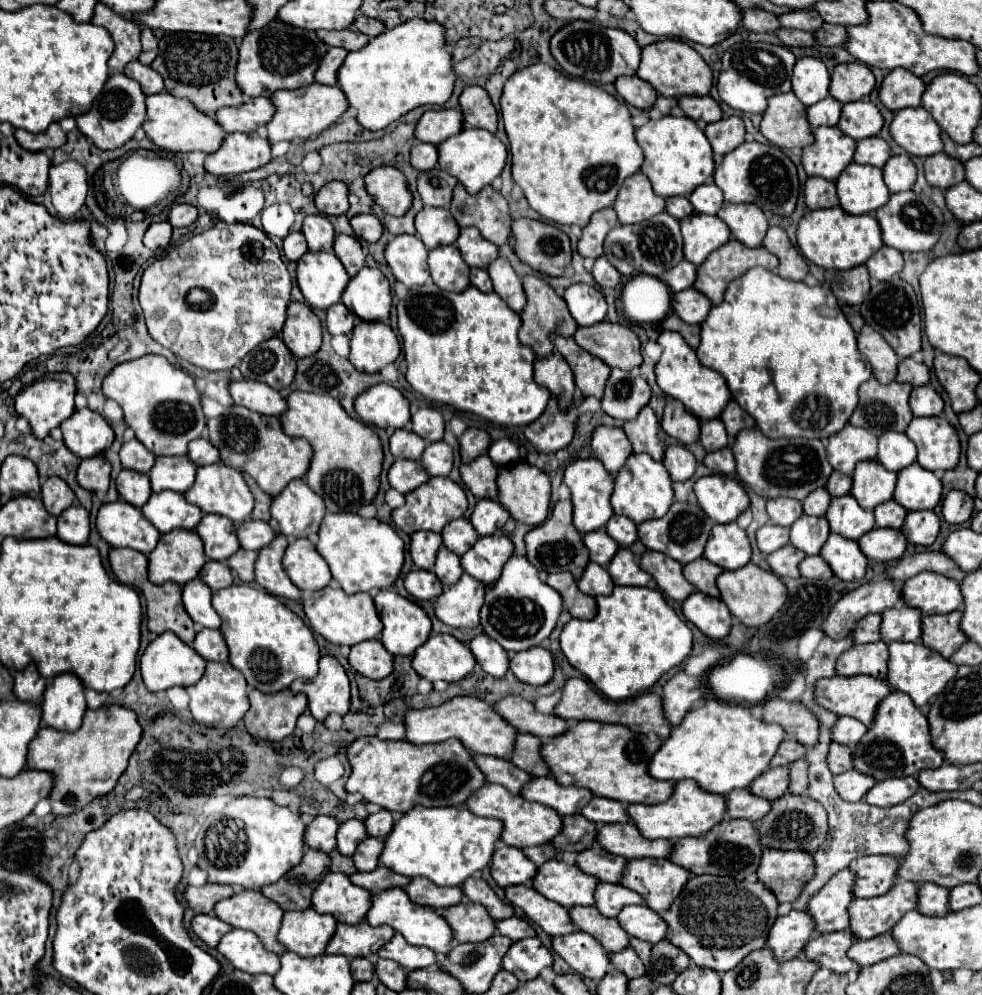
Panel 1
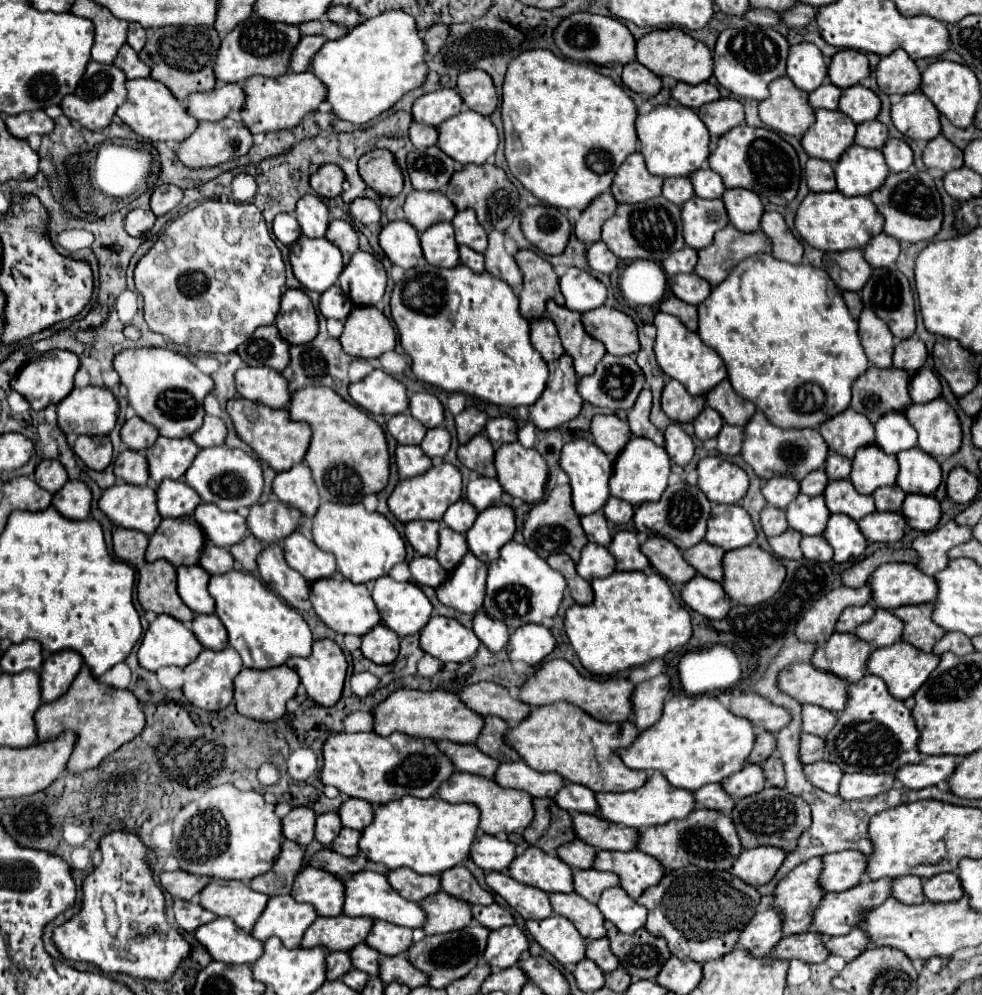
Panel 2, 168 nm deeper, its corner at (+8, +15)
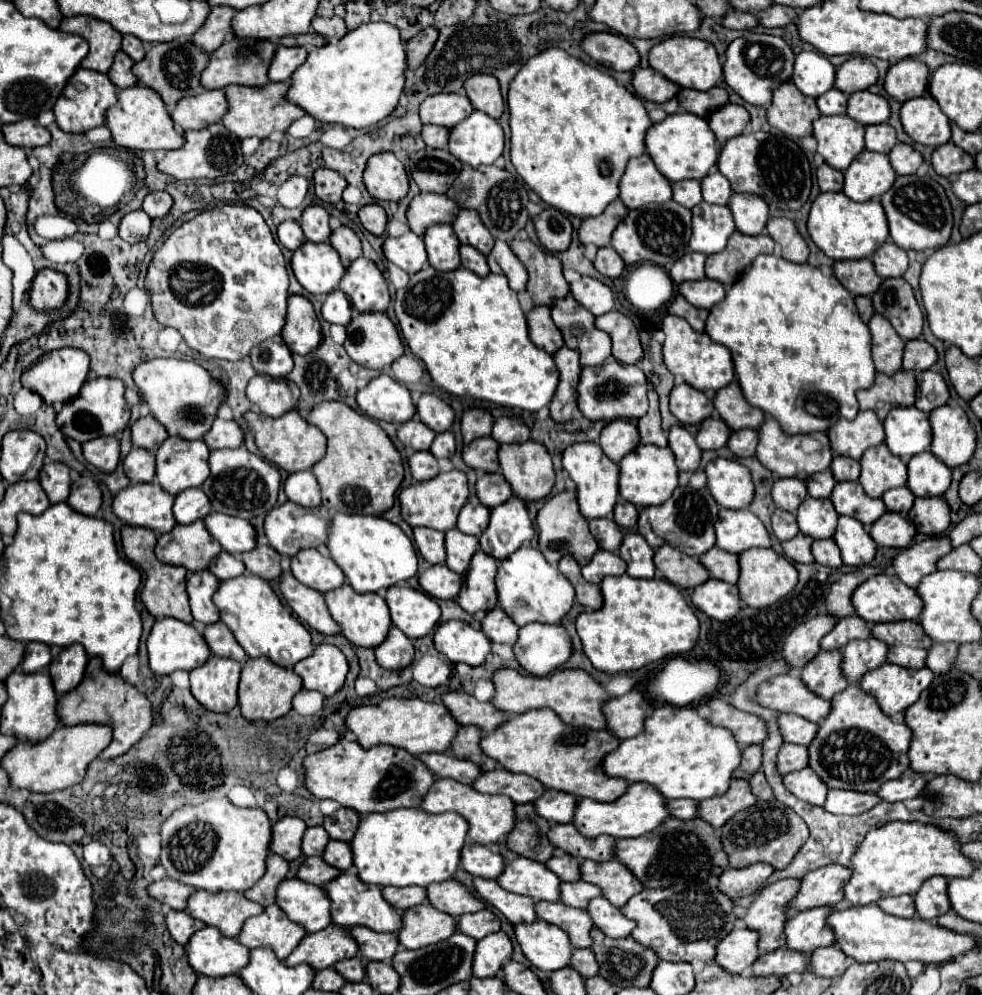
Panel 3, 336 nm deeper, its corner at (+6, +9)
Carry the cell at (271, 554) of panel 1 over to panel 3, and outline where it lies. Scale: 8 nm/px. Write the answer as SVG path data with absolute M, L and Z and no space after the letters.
M292 574L280 576L280 592L292 608L292 612L304 624L308 624L320 634L340 634L340 628L328 614L324 596L320 592L300 584Z

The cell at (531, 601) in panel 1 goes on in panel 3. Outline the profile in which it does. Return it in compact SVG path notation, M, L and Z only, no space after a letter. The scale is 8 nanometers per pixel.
M520 548L498 564L496 592L498 606L518 626L530 622L558 624L574 602L574 586L558 572L558 568L552 568L536 548Z

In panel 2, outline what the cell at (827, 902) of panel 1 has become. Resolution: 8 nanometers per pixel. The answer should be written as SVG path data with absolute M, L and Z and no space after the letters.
M812 858L800 868L788 872L774 890L774 900L770 904L782 918L784 936L808 932L812 920L812 908L822 900L824 892L818 886L818 874L822 868L820 858Z

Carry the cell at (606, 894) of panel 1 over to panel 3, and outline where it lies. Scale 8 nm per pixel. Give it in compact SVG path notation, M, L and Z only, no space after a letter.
M576 880L576 882L562 882L560 884L560 900L566 904L566 906L572 906L572 908L586 908L588 902L596 896L600 896L602 892L598 890L598 886L592 886L588 882L582 882L582 880Z

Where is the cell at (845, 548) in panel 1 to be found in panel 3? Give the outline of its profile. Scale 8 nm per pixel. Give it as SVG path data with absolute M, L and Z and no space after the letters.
M846 516L838 518L834 542L840 548L842 562L848 566L864 566L874 560L876 542L870 538L868 530L860 526L860 522L854 518L846 518Z

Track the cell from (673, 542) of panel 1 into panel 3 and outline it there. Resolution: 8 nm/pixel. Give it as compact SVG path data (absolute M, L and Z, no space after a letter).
M678 486L674 494L660 506L648 506L640 512L638 532L652 548L670 544L688 556L700 556L714 546L714 520L718 516L718 504L710 496L708 488L694 490L690 486Z

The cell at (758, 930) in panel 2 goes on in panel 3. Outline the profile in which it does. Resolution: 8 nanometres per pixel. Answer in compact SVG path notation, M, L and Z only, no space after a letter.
M734 928L722 942L718 942L716 964L732 974L744 974L760 958L758 932Z

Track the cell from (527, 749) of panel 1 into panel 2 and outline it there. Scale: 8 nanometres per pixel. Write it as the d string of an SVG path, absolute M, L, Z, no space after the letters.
M484 716L484 726L474 746L482 750L486 756L496 758L498 762L516 762L520 760L520 756L504 744L506 730L508 730L508 724L504 724L498 716Z

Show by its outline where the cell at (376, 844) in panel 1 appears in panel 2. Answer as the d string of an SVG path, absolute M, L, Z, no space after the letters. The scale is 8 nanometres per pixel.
M342 828L340 834L332 842L332 850L342 856L356 856L358 854L358 840L360 840L360 832Z

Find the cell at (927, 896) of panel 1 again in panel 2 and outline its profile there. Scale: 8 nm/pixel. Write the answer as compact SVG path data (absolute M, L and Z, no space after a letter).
M904 876L900 880L892 882L892 898L900 900L902 904L922 904L922 882L916 880L916 876Z

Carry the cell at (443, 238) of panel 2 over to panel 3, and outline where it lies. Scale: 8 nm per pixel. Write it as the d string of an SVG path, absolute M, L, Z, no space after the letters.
M450 224L430 226L430 230L424 234L424 244L428 252L428 264L434 270L450 272L460 266L460 242Z

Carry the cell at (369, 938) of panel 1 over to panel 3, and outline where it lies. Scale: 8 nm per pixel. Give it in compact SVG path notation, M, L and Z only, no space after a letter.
M330 924L320 932L306 934L284 962L288 966L306 962L314 970L324 970L334 966L338 960L354 958L356 954L358 954L358 942L354 942L350 930Z

